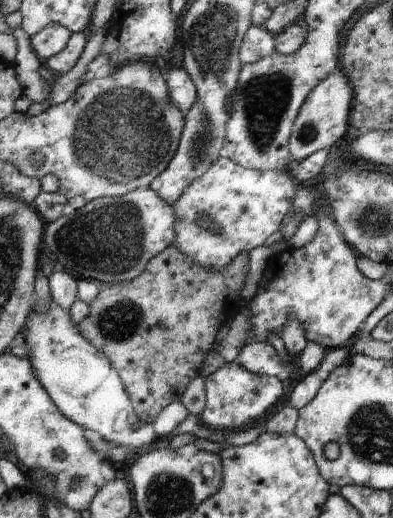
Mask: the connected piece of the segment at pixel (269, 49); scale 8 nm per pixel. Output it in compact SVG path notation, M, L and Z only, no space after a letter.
M250 26L245 32L239 48L239 59L241 62L252 64L274 53L274 35L268 32L264 26Z

